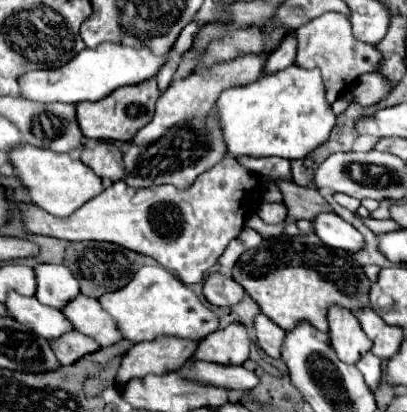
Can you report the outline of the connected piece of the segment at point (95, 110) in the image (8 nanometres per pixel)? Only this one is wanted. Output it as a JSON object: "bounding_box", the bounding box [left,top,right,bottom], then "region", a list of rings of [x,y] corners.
{"bounding_box":[75,78,159,142],"region":[[[155,78],[137,86],[123,86],[99,102],[79,102],[75,104],[75,116],[83,136],[93,140],[117,140],[129,142],[137,130],[151,122],[155,112],[155,102],[159,98],[159,88]]]}

